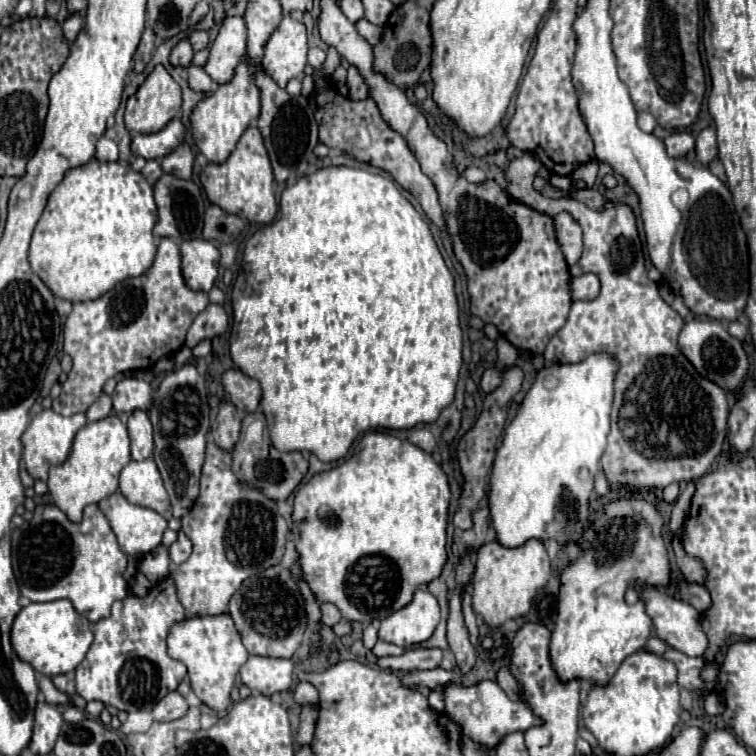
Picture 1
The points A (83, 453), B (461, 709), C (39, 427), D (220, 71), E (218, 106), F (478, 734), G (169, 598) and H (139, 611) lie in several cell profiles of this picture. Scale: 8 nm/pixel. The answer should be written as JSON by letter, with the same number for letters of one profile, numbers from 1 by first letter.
{"A":1,"B":2,"C":3,"D":4,"E":5,"F":2,"G":6,"H":6}

